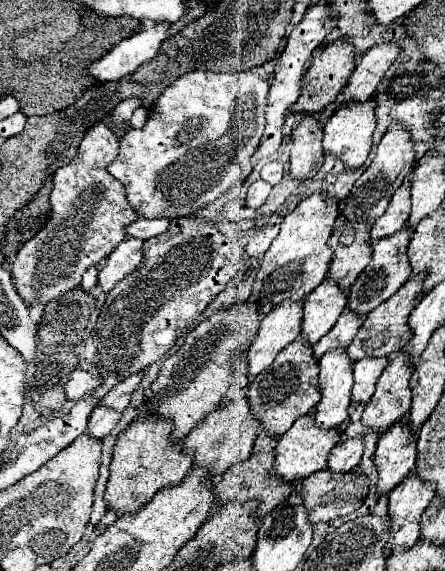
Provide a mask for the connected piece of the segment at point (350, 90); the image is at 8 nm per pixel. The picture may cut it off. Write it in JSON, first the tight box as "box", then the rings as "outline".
{"box":[340,43,398,103],"outline":[[[382,43],[382,45],[368,49],[362,55],[356,69],[352,71],[348,83],[342,91],[342,97],[340,97],[342,103],[368,101],[372,97],[378,81],[382,79],[382,75],[394,63],[396,57],[398,57],[398,47],[394,43]]]}

